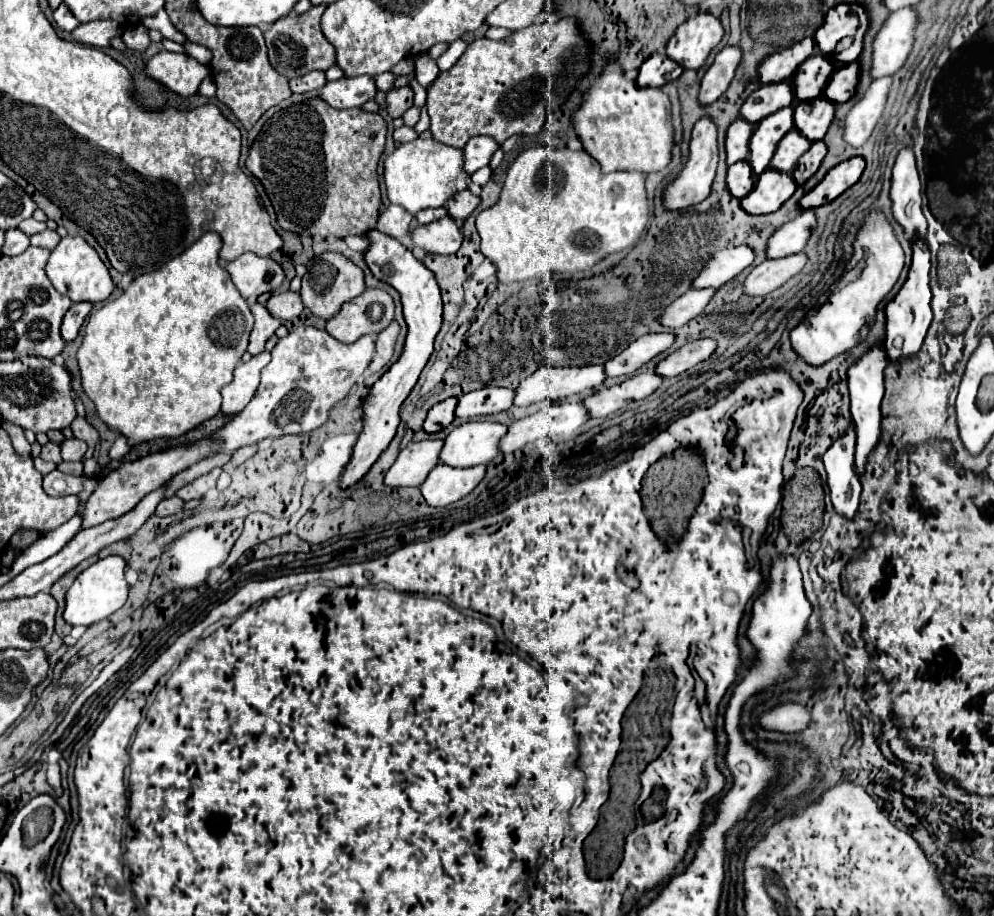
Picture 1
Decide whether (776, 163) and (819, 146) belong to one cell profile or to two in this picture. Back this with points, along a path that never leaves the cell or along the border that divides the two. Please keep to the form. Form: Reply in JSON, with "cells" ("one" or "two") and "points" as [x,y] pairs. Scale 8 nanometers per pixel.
{"cells":"two","points":[[791,174],[793,174],[801,155],[809,150],[812,142]]}

